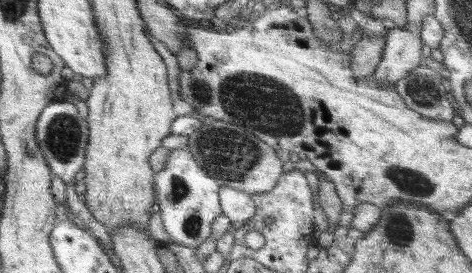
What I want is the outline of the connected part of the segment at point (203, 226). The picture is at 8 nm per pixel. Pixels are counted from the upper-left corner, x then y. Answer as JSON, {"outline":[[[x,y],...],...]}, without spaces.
{"outline":[[[188,145],[171,150],[166,162],[167,165],[156,175],[157,205],[163,226],[175,245],[199,248],[211,236],[211,224],[215,218],[223,213],[223,207],[219,207],[219,181],[193,159]]]}

